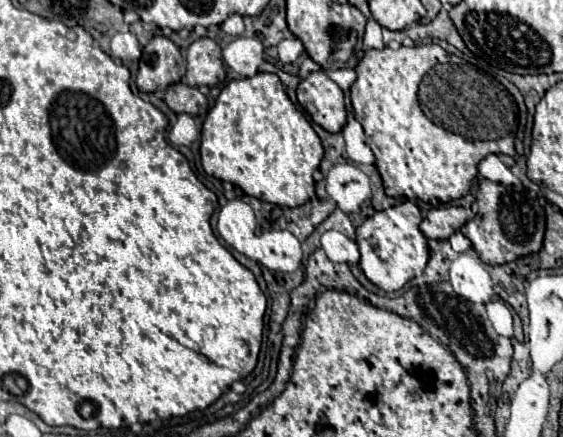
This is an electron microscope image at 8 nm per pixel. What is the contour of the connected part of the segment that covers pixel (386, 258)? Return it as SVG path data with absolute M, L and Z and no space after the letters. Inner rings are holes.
M400 202L386 210L374 212L356 230L356 242L360 248L360 268L366 278L384 292L400 290L408 280L420 276L428 262L428 242L420 232L420 210L414 202Z

